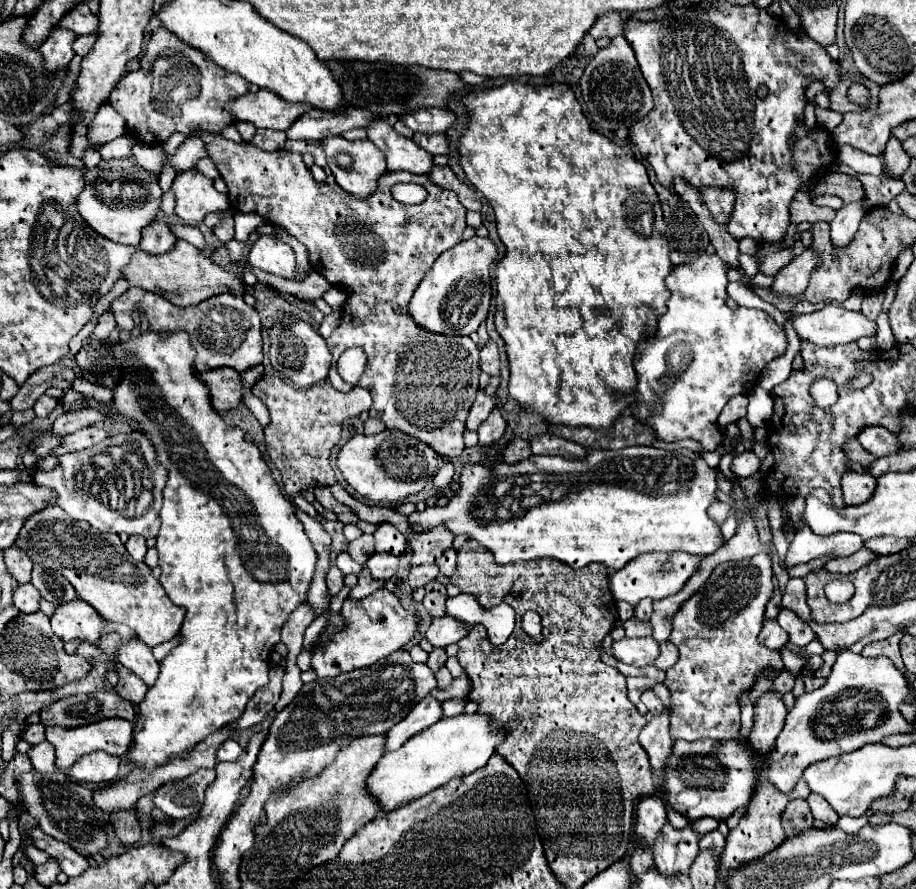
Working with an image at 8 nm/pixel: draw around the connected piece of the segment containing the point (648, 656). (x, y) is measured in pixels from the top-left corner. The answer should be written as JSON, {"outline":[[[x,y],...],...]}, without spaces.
{"outline":[[[622,638],[612,642],[612,654],[618,662],[632,666],[648,666],[656,660],[660,648],[654,638]]]}

